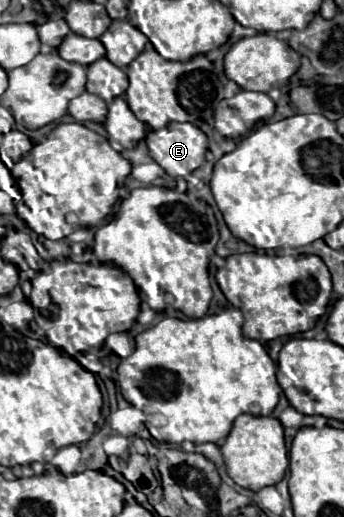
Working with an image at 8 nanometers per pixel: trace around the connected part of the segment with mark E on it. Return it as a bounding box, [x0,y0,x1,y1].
[147,122,207,177]

